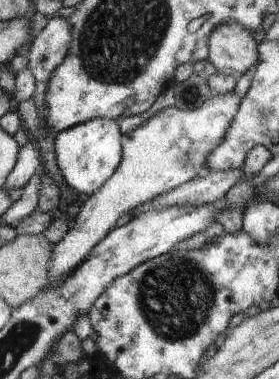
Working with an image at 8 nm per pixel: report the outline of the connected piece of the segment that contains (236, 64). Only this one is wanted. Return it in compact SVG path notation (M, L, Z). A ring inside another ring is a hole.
M229 22L210 35L208 61L221 75L239 78L257 65L257 45L253 33Z

